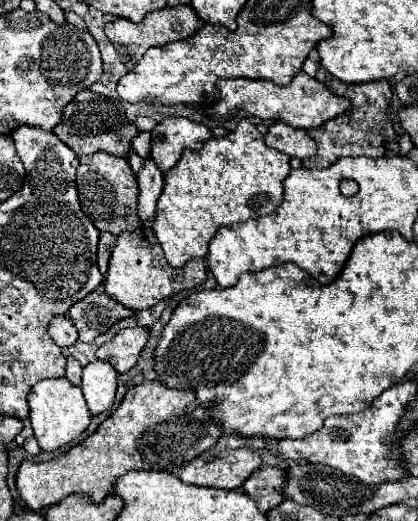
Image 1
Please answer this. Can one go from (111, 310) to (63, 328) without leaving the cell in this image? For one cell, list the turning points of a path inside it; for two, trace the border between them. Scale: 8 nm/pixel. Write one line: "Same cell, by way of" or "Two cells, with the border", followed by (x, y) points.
Two cells, with the border (67, 316), (71, 318), (71, 321), (73, 322), (75, 329), (77, 330), (78, 340)

